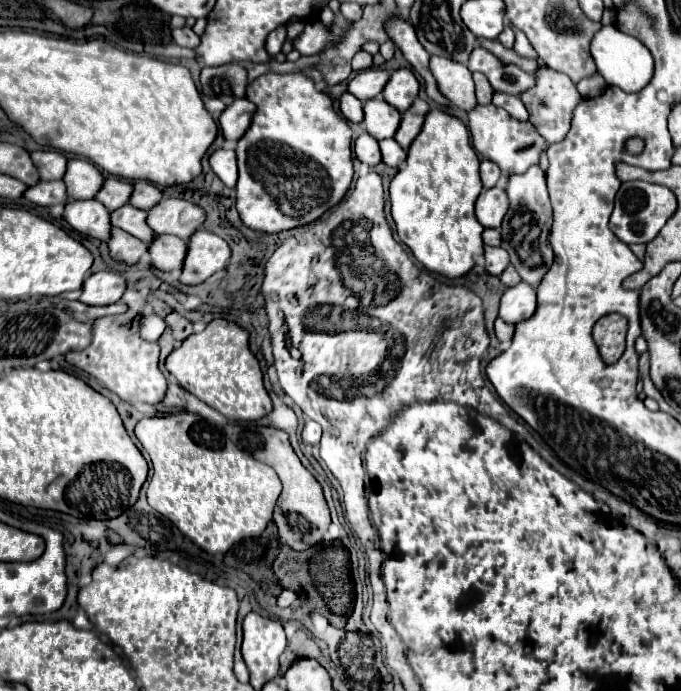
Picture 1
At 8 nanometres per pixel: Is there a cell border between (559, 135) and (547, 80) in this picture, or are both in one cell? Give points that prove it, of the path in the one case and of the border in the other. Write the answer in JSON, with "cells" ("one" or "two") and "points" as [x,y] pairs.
{"cells":"one","points":[[560,131],[547,91]]}

